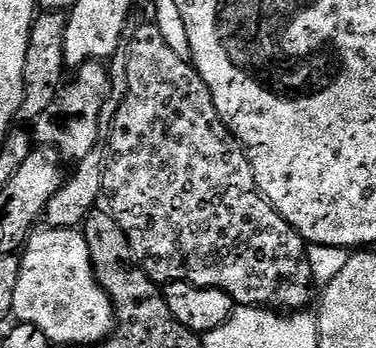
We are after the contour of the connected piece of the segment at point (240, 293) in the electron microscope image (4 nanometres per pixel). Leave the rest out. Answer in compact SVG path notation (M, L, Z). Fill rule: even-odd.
M140 23L132 36L127 38L126 49L127 45L128 66L125 67L124 73L128 76L128 90L125 91L124 97L119 98L118 111L110 119L112 134L109 137L107 134L106 137L108 157L106 153L103 192L106 194L106 201L108 197L107 208L118 223L118 227L122 227L126 239L130 239L130 247L140 266L157 283L185 281L198 287L226 291L233 302L240 307L273 307L282 311L300 311L307 308L312 297L312 285L314 286L312 267L308 258L309 246L303 235L256 188L254 171L248 162L247 152L218 115L218 107L214 107L210 87L206 87L202 75L198 75L196 66L191 61L179 57L172 48L166 47L166 39L162 39L162 31L158 31L155 23L148 23L148 25Z

